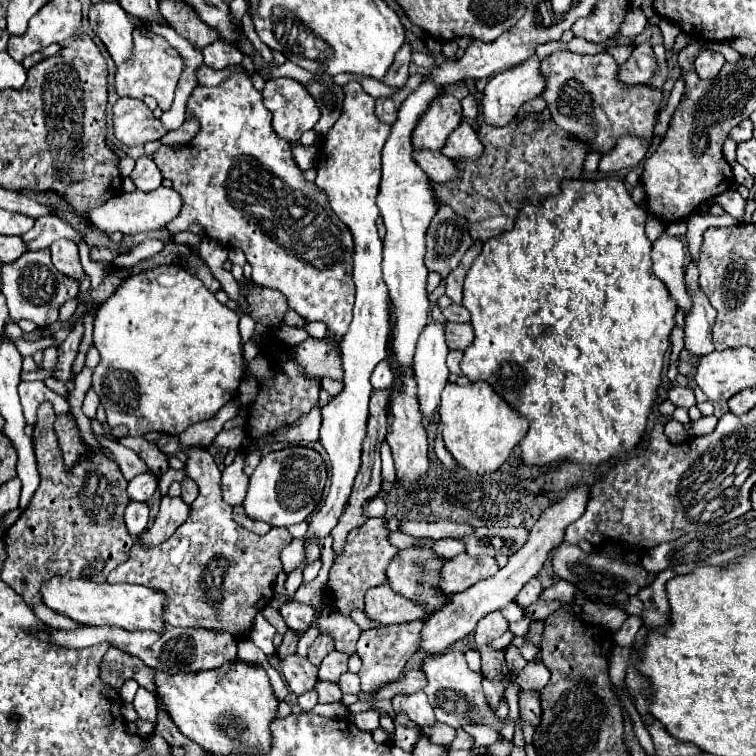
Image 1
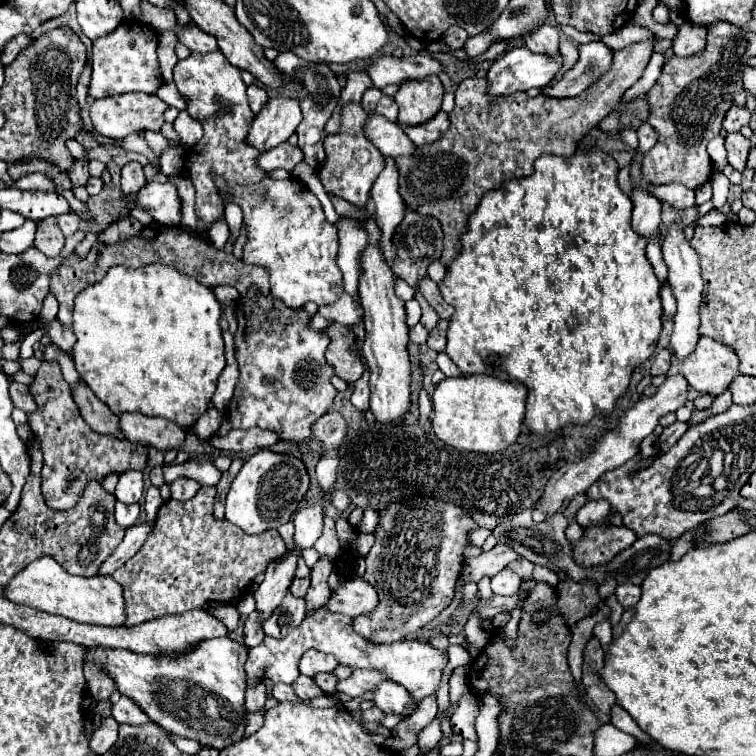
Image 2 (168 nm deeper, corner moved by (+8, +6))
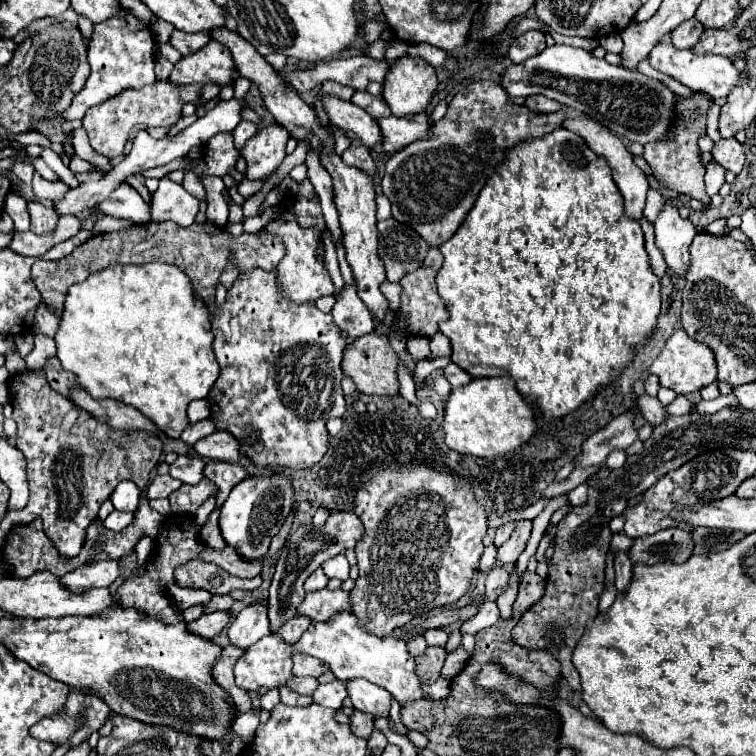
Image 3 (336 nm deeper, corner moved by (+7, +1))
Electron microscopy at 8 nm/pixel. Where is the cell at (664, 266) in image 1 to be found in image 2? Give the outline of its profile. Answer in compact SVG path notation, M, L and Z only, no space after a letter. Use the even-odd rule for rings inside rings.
M634 184L634 194L632 194L632 228L636 234L640 234L646 240L660 238L660 222L662 222L662 202L650 194L638 184Z

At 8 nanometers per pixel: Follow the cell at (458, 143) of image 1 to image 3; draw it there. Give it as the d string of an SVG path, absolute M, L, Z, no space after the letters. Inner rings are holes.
M425 113L405 115L405 117L391 115L385 119L377 119L377 125L381 127L381 143L373 151L375 153L395 153L401 147L407 147L409 143L427 137L429 117Z

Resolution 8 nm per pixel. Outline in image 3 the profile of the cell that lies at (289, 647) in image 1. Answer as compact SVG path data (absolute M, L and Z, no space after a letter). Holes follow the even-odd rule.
M335 511L329 515L323 527L315 527L313 523L303 523L297 527L295 533L289 535L285 541L285 547L277 553L277 563L275 563L275 575L269 587L269 621L271 621L271 631L277 631L285 621L293 619L297 605L305 597L303 583L307 577L323 565L323 561L339 555L343 549L351 551L355 543L363 537L363 523L357 519L355 513L351 511Z

